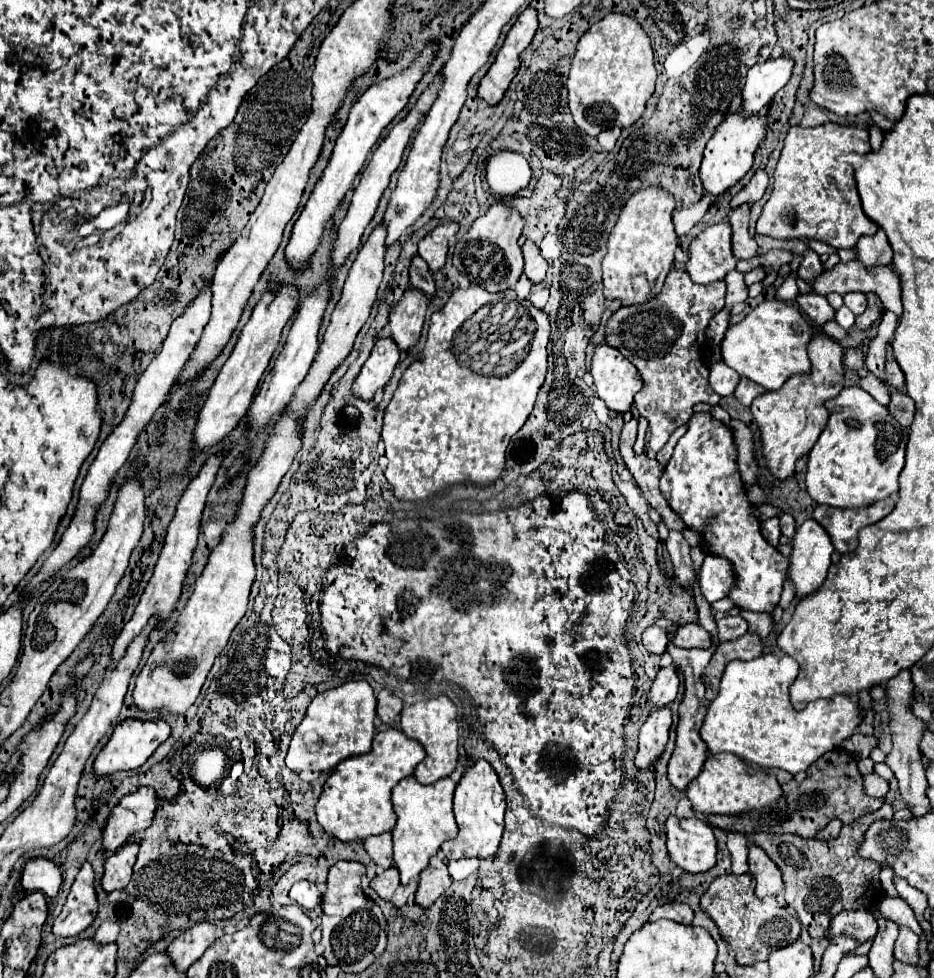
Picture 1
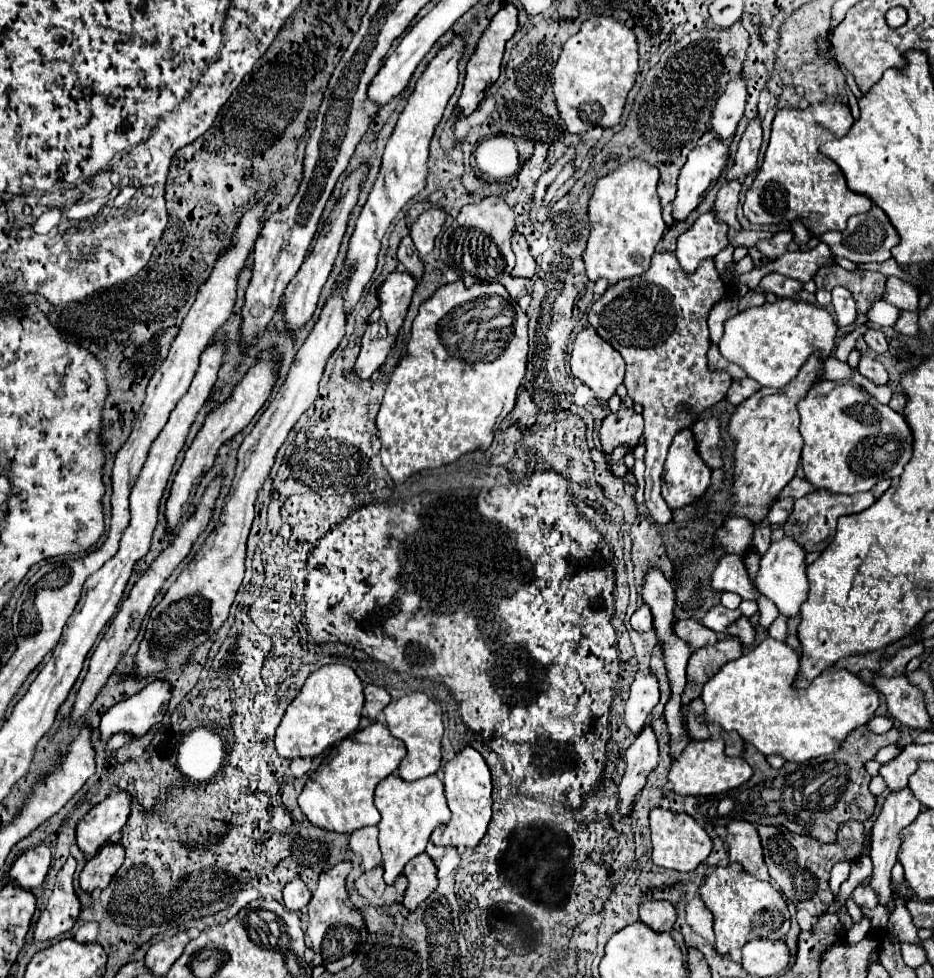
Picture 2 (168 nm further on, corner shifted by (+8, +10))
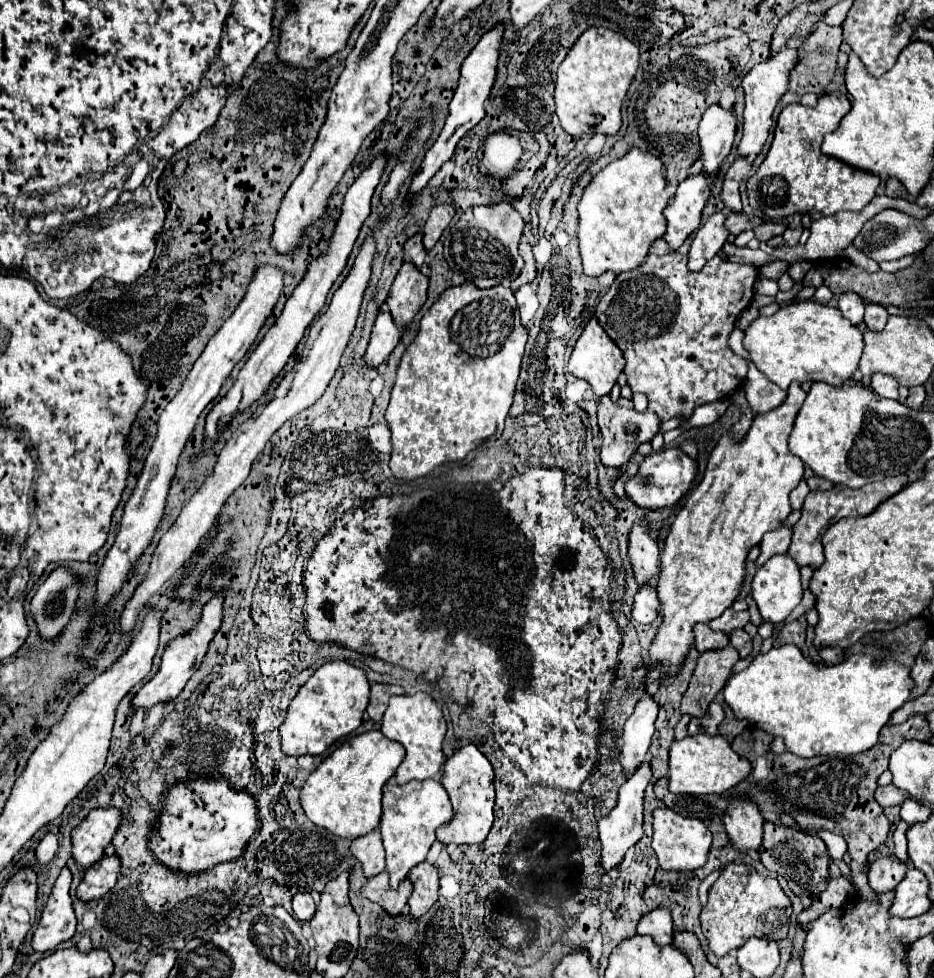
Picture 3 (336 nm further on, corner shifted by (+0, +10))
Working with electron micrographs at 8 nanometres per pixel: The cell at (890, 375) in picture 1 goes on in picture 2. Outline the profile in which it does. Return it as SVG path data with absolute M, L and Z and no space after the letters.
M868 329L864 333L864 341L868 343L868 347L876 353L886 353L888 351L888 341L886 341L886 335L880 331L880 329Z

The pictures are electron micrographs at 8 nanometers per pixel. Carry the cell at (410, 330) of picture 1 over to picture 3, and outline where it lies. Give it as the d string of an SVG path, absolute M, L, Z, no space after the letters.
M404 263L388 293L388 307L398 327L406 327L426 301L428 277L412 263Z

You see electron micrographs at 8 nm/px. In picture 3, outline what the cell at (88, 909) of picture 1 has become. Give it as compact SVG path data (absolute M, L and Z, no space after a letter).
M64 867L54 883L52 895L34 931L32 947L38 953L56 949L60 943L68 941L76 933L76 915L70 897L70 883L72 883L72 873L68 867Z

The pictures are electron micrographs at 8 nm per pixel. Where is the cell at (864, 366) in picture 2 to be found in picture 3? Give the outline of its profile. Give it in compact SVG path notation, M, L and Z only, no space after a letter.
M874 373L870 385L880 397L898 399L898 381L894 377L888 377L888 373Z

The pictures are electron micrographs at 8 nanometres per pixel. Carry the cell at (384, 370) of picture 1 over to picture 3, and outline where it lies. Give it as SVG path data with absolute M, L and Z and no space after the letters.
M378 313L378 319L374 323L372 329L372 337L366 349L366 363L370 367L378 367L382 365L388 355L394 351L394 347L400 343L400 331L396 329L390 313Z

